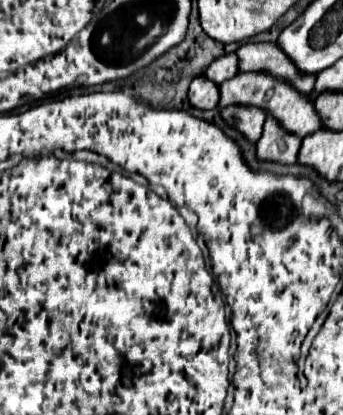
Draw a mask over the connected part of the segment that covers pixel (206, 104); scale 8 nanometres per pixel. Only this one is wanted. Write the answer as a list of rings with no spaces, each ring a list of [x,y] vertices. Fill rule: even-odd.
[[[198,76],[198,80],[192,80],[192,84],[190,84],[188,100],[190,100],[192,108],[212,110],[212,108],[216,108],[218,100],[220,100],[218,86],[214,82],[206,80],[204,76]]]

